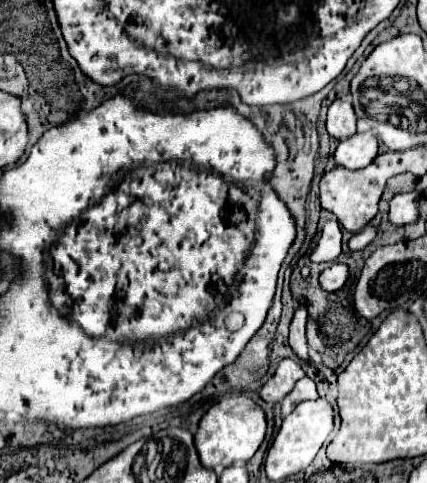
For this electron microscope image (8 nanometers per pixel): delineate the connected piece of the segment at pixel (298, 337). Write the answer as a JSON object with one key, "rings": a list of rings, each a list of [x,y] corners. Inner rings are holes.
{"rings":[[[299,304],[295,308],[295,314],[293,314],[293,320],[291,320],[291,326],[289,326],[289,344],[293,348],[293,352],[307,360],[307,338],[305,338],[305,322],[307,322],[307,308],[305,304]]]}

